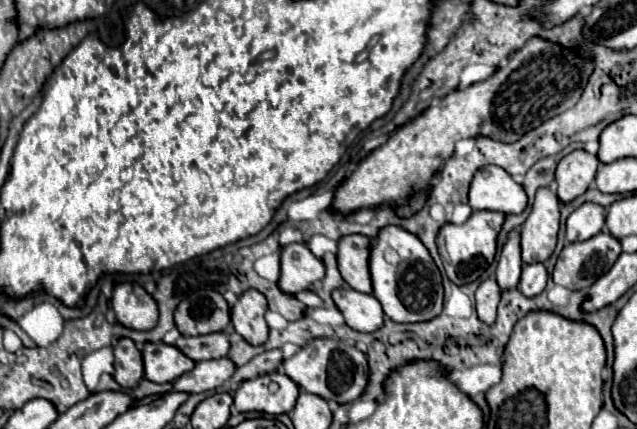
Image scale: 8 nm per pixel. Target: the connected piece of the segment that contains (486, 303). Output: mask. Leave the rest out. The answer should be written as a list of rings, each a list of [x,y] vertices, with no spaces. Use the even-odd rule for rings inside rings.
[[[486,278],[478,286],[478,290],[476,290],[476,310],[478,310],[478,316],[480,316],[482,322],[494,324],[500,296],[502,296],[502,290],[496,284],[496,280],[492,280],[492,278]]]

